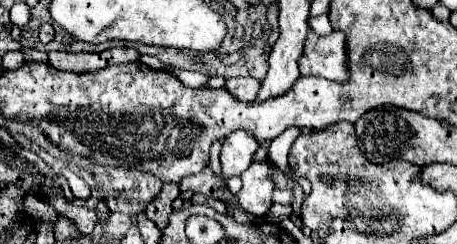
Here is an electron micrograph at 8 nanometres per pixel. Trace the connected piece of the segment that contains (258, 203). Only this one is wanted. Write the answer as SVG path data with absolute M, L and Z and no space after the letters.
M255 161L247 171L243 171L243 189L239 193L241 207L255 217L263 217L273 203L275 183L271 179L271 161Z

